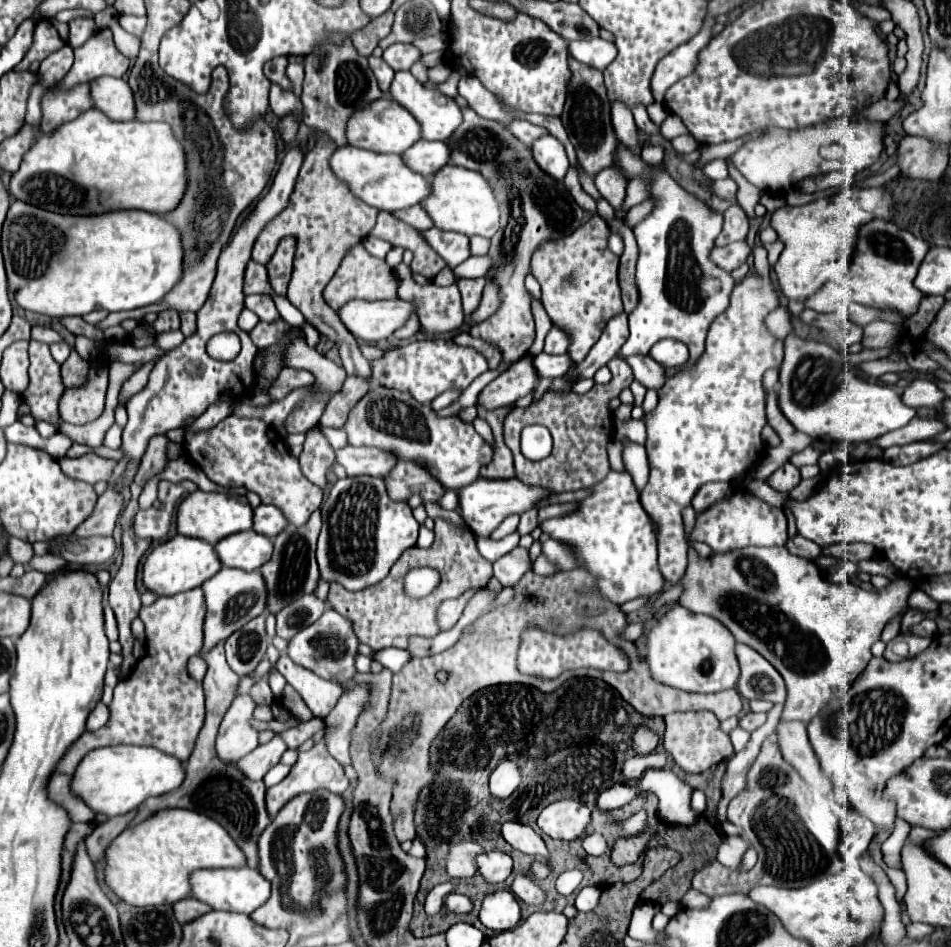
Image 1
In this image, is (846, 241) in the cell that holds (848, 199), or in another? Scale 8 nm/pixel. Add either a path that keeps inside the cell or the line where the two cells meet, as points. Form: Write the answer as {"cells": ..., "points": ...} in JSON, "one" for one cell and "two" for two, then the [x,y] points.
{"cells":"one","points":[[840,218]]}

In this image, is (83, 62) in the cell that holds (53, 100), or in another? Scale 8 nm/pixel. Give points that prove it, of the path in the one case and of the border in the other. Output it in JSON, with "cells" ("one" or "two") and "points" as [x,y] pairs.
{"cells":"two","points":[[54,87],[54,89],[59,90],[70,90],[71,88],[77,87],[79,84],[89,83]]}

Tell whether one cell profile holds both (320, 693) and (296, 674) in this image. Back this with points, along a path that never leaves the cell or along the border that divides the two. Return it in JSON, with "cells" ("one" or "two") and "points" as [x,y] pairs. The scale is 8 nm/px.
{"cells":"one","points":[[307,684]]}

